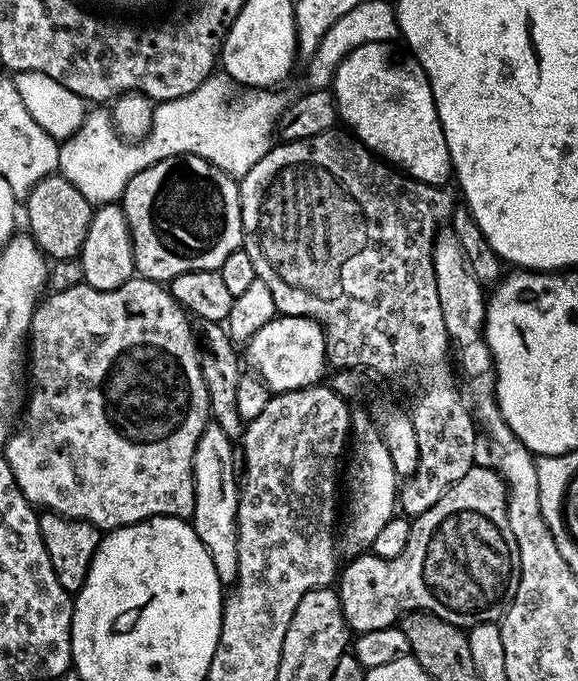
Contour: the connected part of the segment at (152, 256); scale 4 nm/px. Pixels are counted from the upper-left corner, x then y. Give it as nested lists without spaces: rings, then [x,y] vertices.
[[[201,156],[162,158],[162,162],[134,174],[124,191],[122,207],[132,235],[135,271],[145,280],[171,282],[178,274],[194,270],[217,271],[230,254],[241,251],[244,242],[240,185]]]

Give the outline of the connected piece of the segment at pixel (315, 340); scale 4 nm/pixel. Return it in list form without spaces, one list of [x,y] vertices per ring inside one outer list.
[[[277,315],[258,334],[254,334],[246,342],[246,364],[253,373],[259,376],[267,385],[269,393],[279,394],[293,392],[303,388],[314,388],[321,383],[326,369],[326,357],[328,355],[328,341],[324,338],[324,326],[319,320],[311,320],[308,316],[281,316]]]

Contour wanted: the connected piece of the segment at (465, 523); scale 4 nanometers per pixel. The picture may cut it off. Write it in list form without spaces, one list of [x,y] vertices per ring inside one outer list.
[[[474,466],[426,514],[411,521],[404,552],[387,560],[373,554],[356,554],[338,576],[338,595],[349,629],[359,634],[393,627],[407,612],[428,612],[465,630],[475,624],[494,624],[512,604],[514,586],[520,581],[518,546],[508,521],[508,485],[495,467]]]

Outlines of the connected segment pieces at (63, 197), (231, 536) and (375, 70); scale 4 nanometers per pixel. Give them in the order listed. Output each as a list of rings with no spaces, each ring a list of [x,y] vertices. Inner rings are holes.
[[[53,174],[42,178],[26,198],[28,204],[28,228],[37,246],[49,261],[75,260],[83,250],[94,205],[74,187],[66,177]]]
[[[209,422],[202,430],[202,438],[198,438],[192,463],[194,486],[194,510],[190,523],[202,538],[202,546],[210,554],[214,562],[214,570],[218,574],[221,585],[231,586],[236,582],[238,574],[238,502],[240,501],[240,485],[238,483],[238,456],[232,453],[233,437],[222,430],[215,422]]]
[[[391,43],[363,44],[358,46],[338,66],[330,91],[336,98],[336,110],[343,127],[360,143],[375,152],[381,160],[392,165],[423,184],[444,186],[453,175],[450,150],[446,146],[446,134],[440,125],[434,94],[430,90],[428,75],[416,57],[407,51],[392,48]]]

